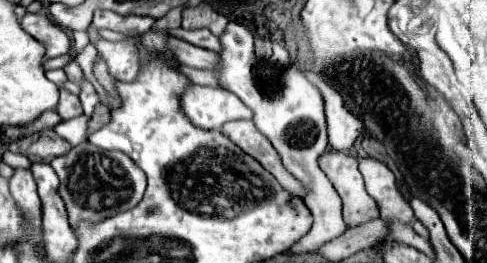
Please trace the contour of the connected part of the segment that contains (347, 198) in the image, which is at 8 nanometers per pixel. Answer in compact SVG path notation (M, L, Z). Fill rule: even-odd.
M330 151L320 157L320 167L338 189L343 203L343 218L348 228L378 217L378 206L364 189L364 180L358 171L356 157Z

